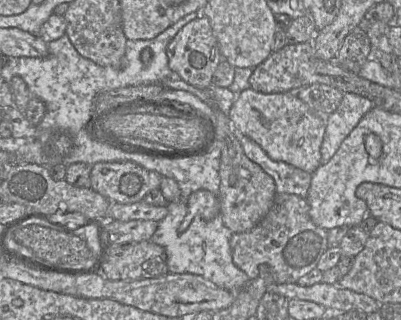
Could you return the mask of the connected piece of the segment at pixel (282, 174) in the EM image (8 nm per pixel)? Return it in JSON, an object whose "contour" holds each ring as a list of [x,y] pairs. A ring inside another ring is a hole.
{"contour":[[[239,135],[239,142],[246,156],[273,178],[277,194],[294,194],[306,199],[311,184],[310,173],[272,160],[256,142],[244,135]]]}

